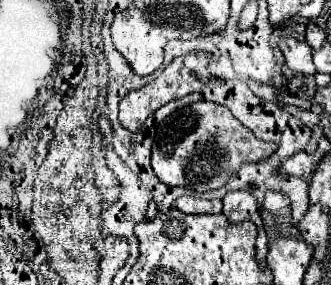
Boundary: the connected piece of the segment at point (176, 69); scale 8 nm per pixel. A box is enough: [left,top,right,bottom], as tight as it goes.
[118,53,210,133]

